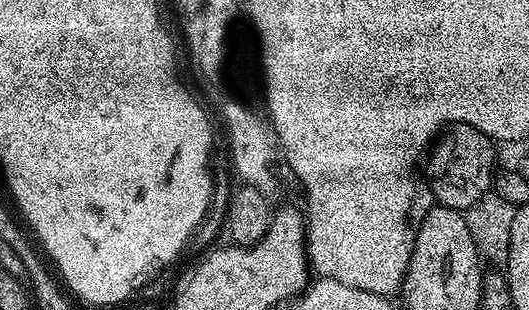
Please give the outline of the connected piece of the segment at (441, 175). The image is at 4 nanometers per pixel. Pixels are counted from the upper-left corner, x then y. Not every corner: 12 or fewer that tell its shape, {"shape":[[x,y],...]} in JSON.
{"shape":[[441,132],[423,166],[435,204],[461,211],[494,185],[491,137]]}

